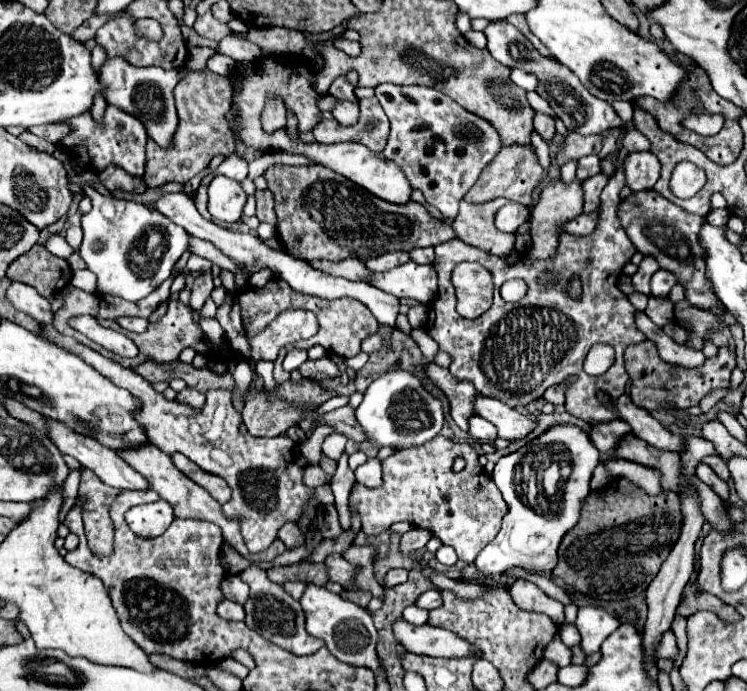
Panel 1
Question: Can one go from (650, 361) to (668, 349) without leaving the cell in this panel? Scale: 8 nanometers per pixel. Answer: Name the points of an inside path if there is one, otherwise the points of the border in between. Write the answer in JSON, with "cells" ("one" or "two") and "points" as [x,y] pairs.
{"cells":"two","points":[[646,339],[655,343],[659,357],[663,361],[673,365],[697,368],[705,363],[706,358]]}

